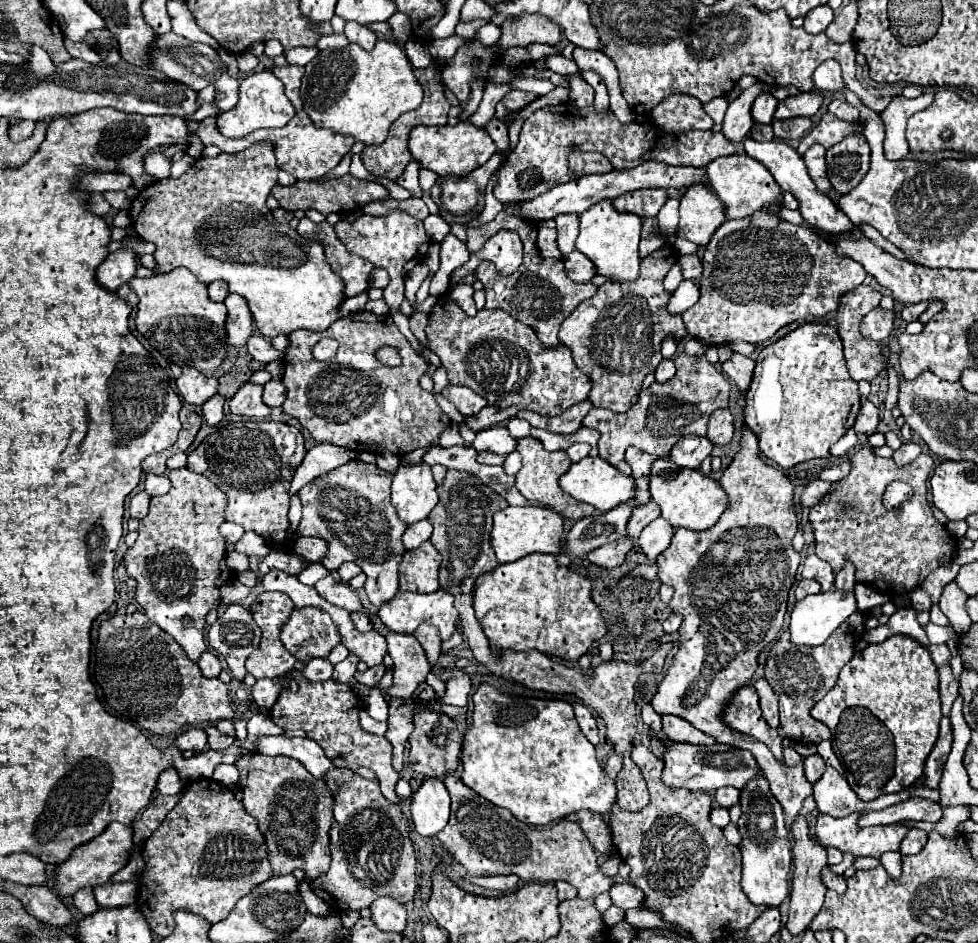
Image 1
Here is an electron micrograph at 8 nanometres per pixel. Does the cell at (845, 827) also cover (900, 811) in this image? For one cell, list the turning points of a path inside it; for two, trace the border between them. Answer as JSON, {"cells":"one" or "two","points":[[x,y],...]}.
{"cells":"two","points":[[868,813],[866,816],[863,816],[858,821],[860,827],[889,825],[903,821]]}

